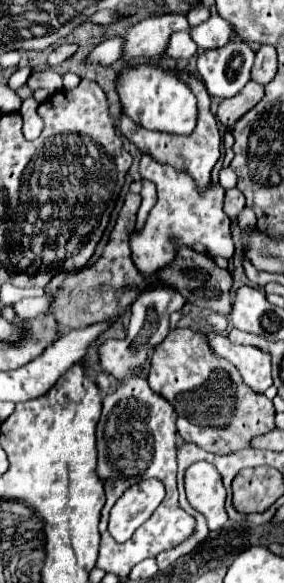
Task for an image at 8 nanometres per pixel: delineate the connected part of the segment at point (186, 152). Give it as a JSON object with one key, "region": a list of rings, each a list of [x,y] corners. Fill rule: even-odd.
{"region":[[[173,69],[173,73],[177,77],[181,77],[185,83],[189,83],[191,91],[195,93],[197,97],[197,127],[191,135],[173,135],[173,133],[161,133],[161,131],[149,131],[141,125],[137,125],[135,121],[131,121],[125,113],[121,115],[121,121],[119,121],[119,133],[123,137],[127,137],[131,143],[137,145],[137,149],[145,155],[151,155],[155,161],[163,163],[163,165],[171,165],[175,169],[181,169],[185,173],[189,173],[197,185],[199,191],[205,191],[211,183],[211,169],[215,167],[215,163],[219,161],[219,155],[221,155],[221,137],[219,137],[219,127],[217,127],[217,119],[213,117],[209,105],[209,93],[203,85],[203,81],[199,81],[193,73],[189,71],[179,71],[179,69]]]}

